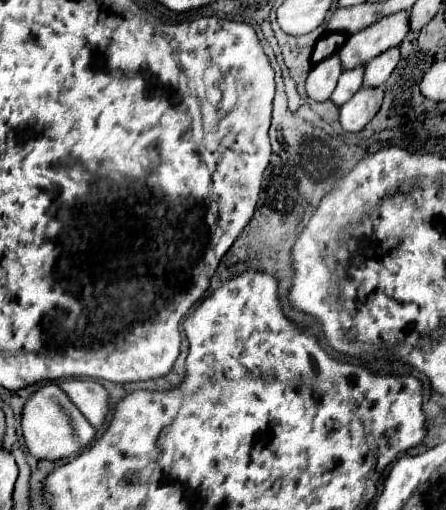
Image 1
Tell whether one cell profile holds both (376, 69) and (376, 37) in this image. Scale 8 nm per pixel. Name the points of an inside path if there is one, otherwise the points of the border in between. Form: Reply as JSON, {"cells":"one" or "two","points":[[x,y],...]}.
{"cells":"two","points":[[364,65],[368,61],[375,59],[379,54],[385,52],[385,50],[391,49],[395,46],[399,47]]}

